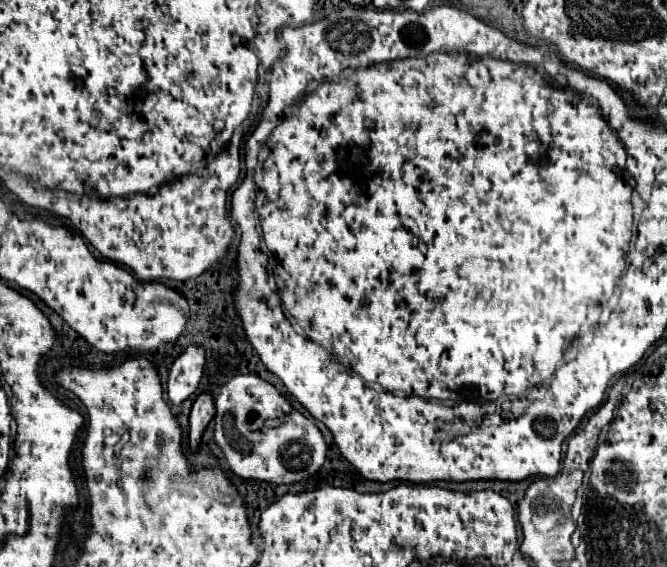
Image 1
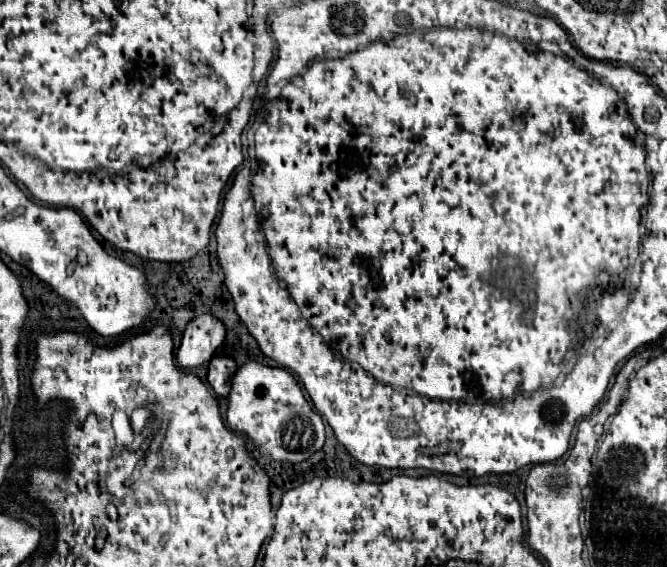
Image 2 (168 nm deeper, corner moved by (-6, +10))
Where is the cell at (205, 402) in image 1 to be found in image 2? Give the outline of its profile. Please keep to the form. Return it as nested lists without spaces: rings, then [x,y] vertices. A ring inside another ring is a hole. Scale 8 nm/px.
[[[220,354],[220,356],[214,356],[210,360],[210,364],[208,364],[208,384],[212,386],[212,390],[218,396],[222,396],[222,398],[228,396],[232,376],[234,376],[236,370],[238,370],[238,364],[232,356]]]

